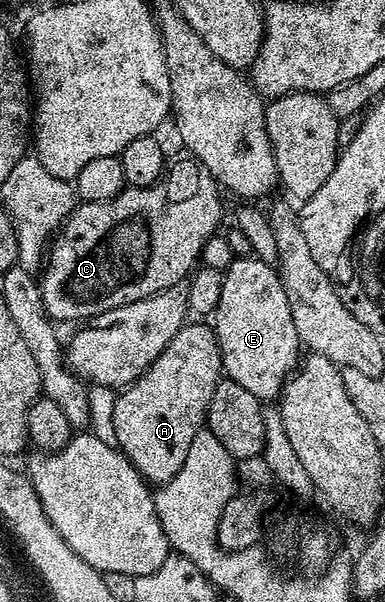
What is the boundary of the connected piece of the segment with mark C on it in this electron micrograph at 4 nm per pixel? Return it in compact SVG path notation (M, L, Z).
M184 154L181 160L176 160L173 164L171 161L165 167L164 175L156 183L150 185L149 188L125 186L113 200L90 202L89 204L83 202L77 203L73 207L72 213L68 215L68 219L60 225L58 231L55 233L54 239L47 249L46 259L42 264L42 275L38 280L40 286L40 303L43 304L44 312L48 315L48 319L53 322L61 322L60 320L82 320L80 322L88 322L100 316L103 312L112 311L116 307L121 307L130 302L138 302L142 298L150 298L162 290L174 286L179 280L185 279L197 267L200 255L202 254L202 246L206 246L206 242L211 236L217 235L219 228L216 227L219 226L220 215L224 212L224 204L220 201L220 195L222 195L222 192L215 178L205 170L203 164L195 156Z

